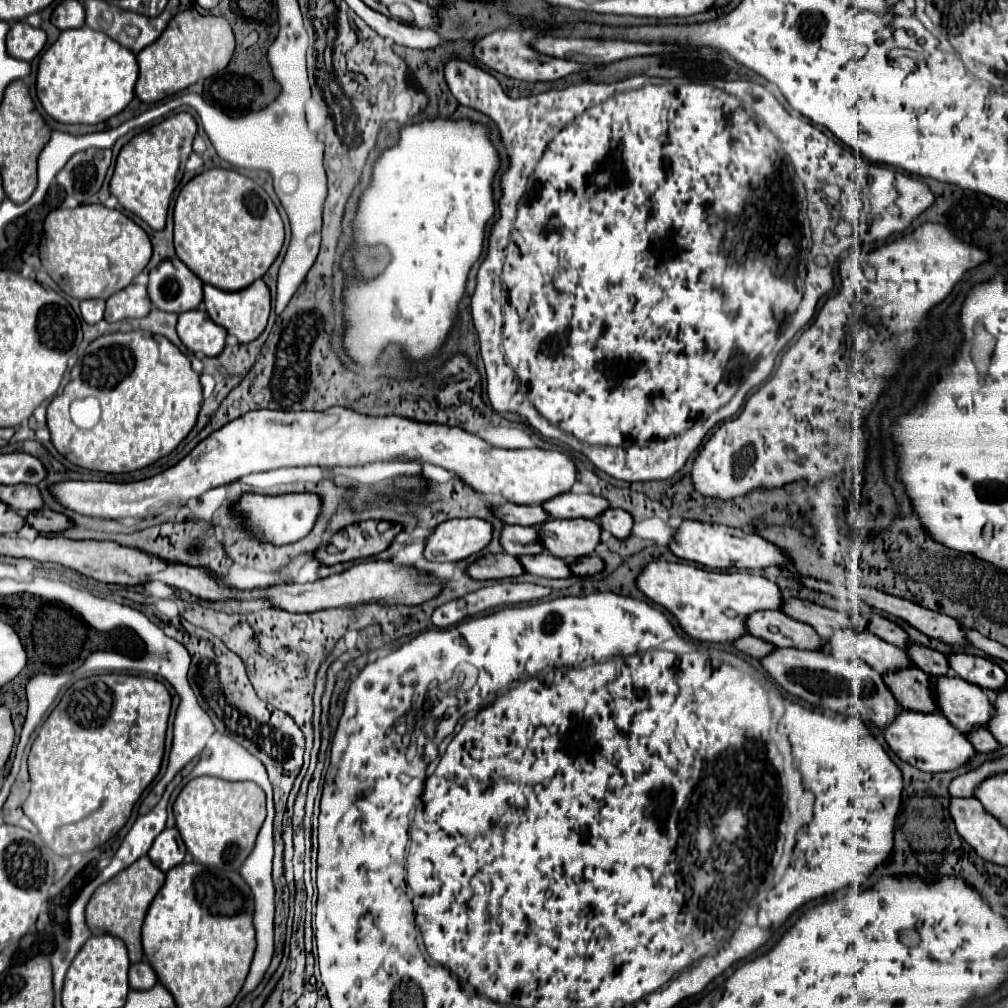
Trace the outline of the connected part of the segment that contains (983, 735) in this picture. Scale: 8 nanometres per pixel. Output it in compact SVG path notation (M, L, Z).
M976 726L974 730L970 730L966 734L966 738L970 740L970 744L978 750L978 752L992 752L996 750L1000 744L994 740L994 736L984 728L984 726Z

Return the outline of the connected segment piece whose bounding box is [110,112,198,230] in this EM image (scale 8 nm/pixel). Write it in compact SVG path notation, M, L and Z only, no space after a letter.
M172 114L166 120L136 134L116 158L110 192L118 198L124 210L142 218L152 230L162 230L166 224L168 204L174 188L182 178L188 154L192 152L192 140L196 136L196 130L196 120L190 114Z

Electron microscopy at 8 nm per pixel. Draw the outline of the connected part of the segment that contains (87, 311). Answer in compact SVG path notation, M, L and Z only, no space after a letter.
M82 300L80 302L80 310L82 310L82 318L88 324L96 324L102 320L104 314L104 300Z

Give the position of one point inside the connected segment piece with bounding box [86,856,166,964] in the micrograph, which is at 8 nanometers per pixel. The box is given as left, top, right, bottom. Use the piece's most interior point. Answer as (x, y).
(118, 907)

